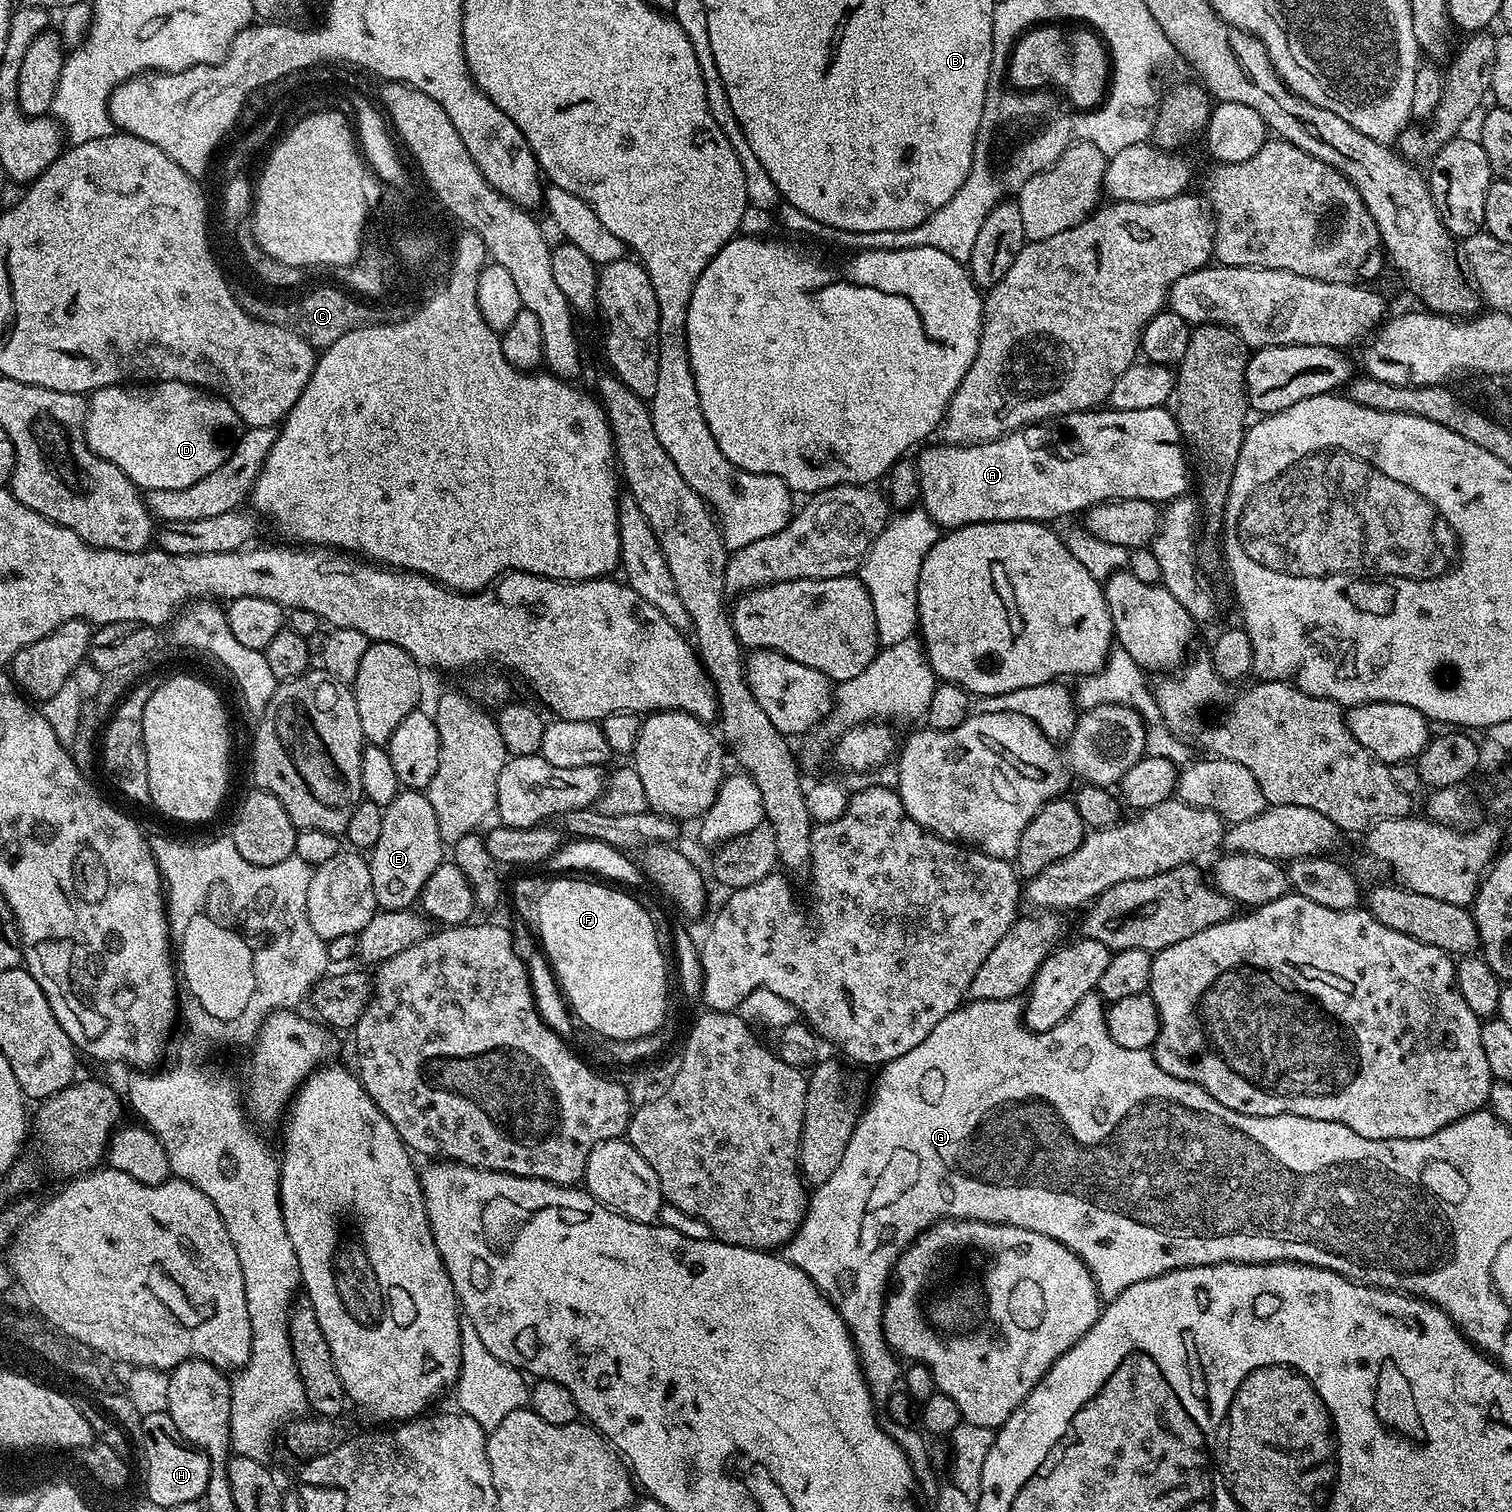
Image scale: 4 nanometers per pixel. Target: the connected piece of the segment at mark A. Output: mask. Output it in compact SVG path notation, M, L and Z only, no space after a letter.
M1108 406L1103 410L1072 412L1053 419L1047 426L1033 424L985 444L937 442L918 456L919 499L932 521L944 530L995 520L1053 522L1075 512L1083 514L1092 505L1107 504L1109 500L1167 502L1185 495L1190 488L1190 464L1188 468L1185 449L1176 445L1181 440L1175 415L1167 407L1118 410Z

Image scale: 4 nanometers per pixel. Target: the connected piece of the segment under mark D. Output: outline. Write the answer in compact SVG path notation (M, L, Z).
M180 380L140 382L135 386L111 384L108 388L97 388L95 392L87 397L87 401L88 413L84 423L84 437L90 446L90 450L94 450L96 456L106 458L106 462L114 462L114 466L118 466L118 470L122 470L122 474L126 474L126 478L130 478L135 482L137 488L148 492L154 490L186 490L186 486L194 486L194 482L206 478L206 474L210 474L210 470L218 470L218 466L222 466L222 462L226 462L226 458L232 453L238 439L238 433L242 428L238 414L225 400L221 400L219 396L211 391L198 388L194 384L184 384Z

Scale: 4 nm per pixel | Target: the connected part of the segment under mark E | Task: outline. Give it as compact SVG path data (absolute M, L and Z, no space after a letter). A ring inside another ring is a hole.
M401 790L389 804L383 805L383 809L382 831L366 856L376 907L380 910L411 909L419 901L434 870L446 860L446 842L440 837L434 806L430 806L423 791Z

